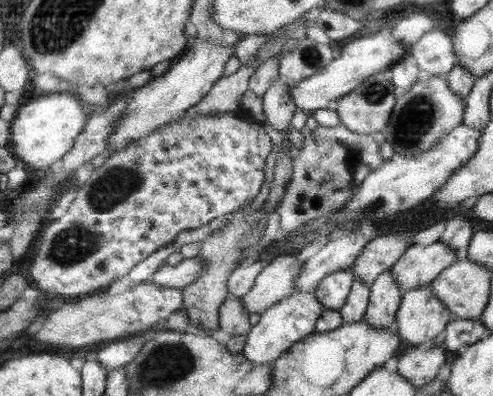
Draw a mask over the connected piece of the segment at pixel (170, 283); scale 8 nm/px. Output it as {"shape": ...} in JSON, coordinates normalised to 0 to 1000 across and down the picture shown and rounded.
{"shape":[[[404,646],[394,654],[371,654],[363,669],[353,669],[353,674],[333,664],[300,707],[329,725],[371,732],[379,720],[387,720],[400,699],[406,699],[414,674],[418,674],[418,662]]]}

